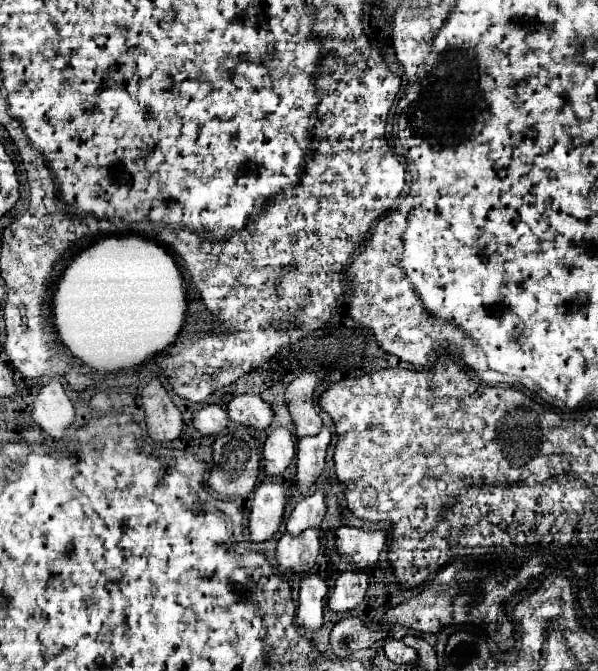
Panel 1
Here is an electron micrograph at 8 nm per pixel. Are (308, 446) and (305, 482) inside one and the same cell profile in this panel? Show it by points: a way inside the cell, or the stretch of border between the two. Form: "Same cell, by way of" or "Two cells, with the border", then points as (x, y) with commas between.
Same cell, by way of (307, 464)

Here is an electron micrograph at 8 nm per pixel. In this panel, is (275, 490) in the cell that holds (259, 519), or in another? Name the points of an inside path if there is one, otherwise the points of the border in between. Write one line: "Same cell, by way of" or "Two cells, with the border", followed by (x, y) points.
Same cell, by way of (271, 508)

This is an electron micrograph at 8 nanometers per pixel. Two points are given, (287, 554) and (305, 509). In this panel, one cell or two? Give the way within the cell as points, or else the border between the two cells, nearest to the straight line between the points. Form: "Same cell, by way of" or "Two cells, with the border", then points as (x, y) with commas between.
Two cells, with the border (287, 531), (290, 532), (291, 535), (297, 536), (298, 534), (301, 534), (304, 530), (307, 530), (308, 528), (314, 527), (319, 529)

